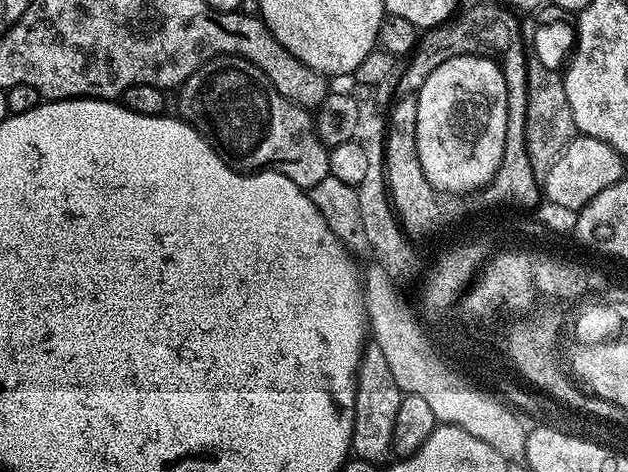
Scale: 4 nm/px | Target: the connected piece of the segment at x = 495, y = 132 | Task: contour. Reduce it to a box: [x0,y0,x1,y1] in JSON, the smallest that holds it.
[415,55,510,196]

